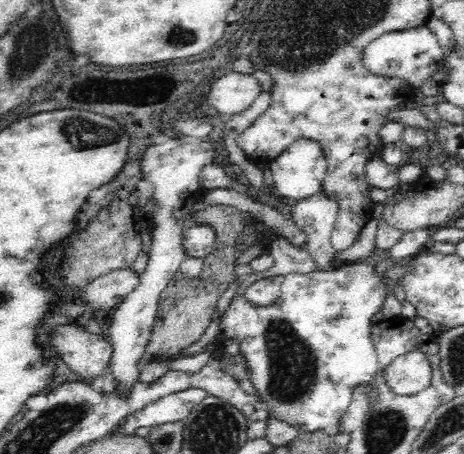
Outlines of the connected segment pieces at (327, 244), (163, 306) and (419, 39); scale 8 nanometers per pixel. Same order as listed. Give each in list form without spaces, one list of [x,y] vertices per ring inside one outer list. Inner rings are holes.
[[[323,191],[308,198],[298,200],[292,208],[294,223],[308,235],[306,247],[316,259],[316,269],[330,270],[340,264],[336,260],[337,251],[332,247],[330,238],[337,218],[338,205]]]
[[[210,206],[206,209],[201,208],[192,218],[191,223],[196,225],[209,226],[216,233],[215,247],[212,252],[203,258],[204,270],[196,278],[182,277],[181,280],[170,279],[166,290],[159,296],[160,304],[157,306],[156,320],[154,321],[152,334],[144,356],[140,364],[145,365],[149,362],[180,357],[182,350],[188,346],[196,344],[206,328],[210,326],[214,314],[217,312],[216,304],[222,294],[234,284],[236,276],[236,258],[243,249],[259,242],[256,227],[252,224],[256,222],[258,232],[268,230],[268,226],[254,219],[251,213],[245,213],[235,206]],[[240,242],[240,244],[236,244]]]
[[[426,25],[412,28],[412,30],[398,30],[398,32],[382,34],[364,47],[362,56],[364,68],[372,74],[386,78],[404,78],[415,87],[420,87],[432,79],[432,75],[439,71],[444,60],[443,46]]]

